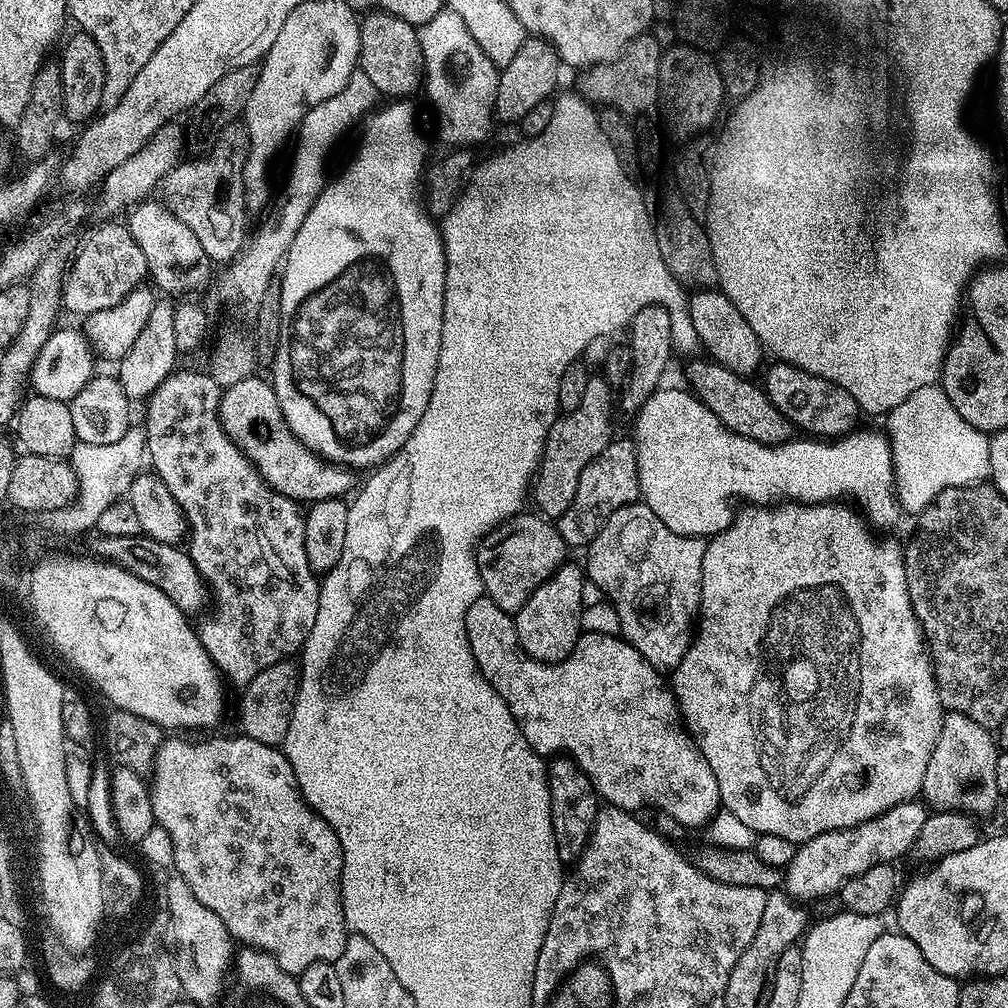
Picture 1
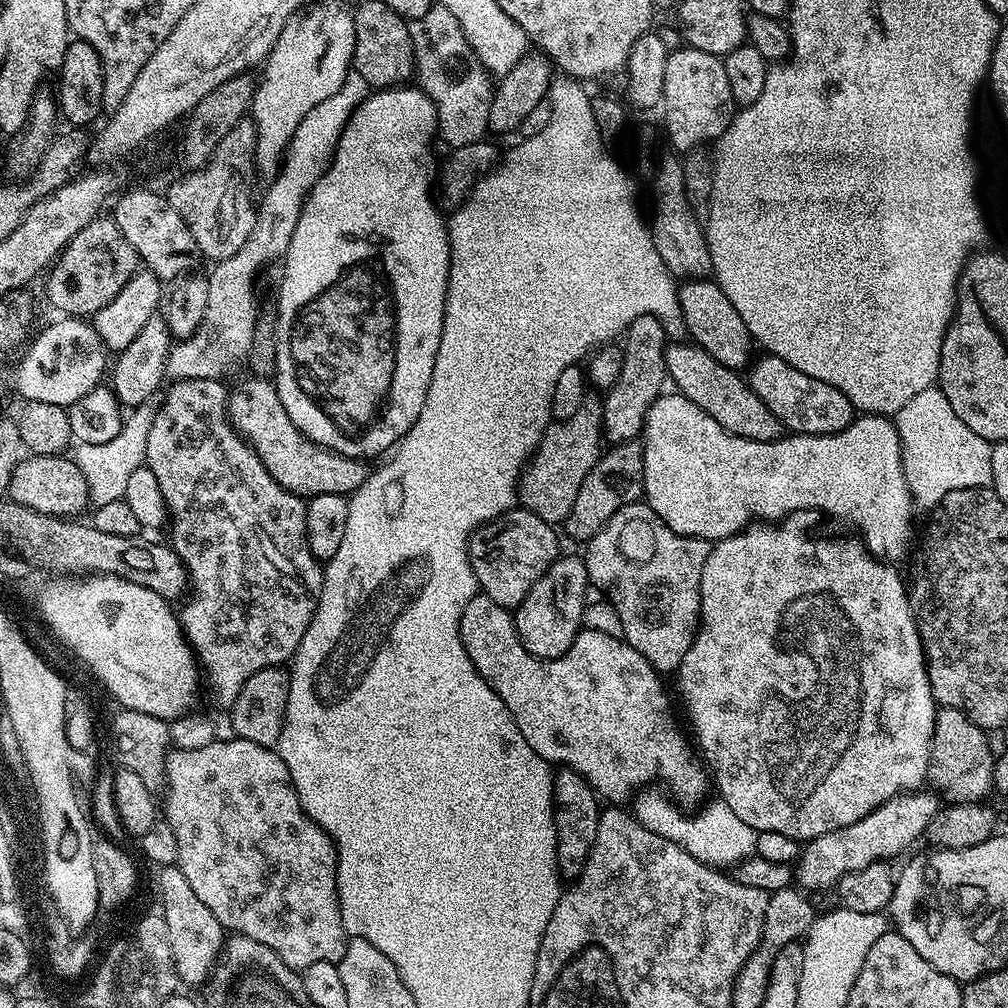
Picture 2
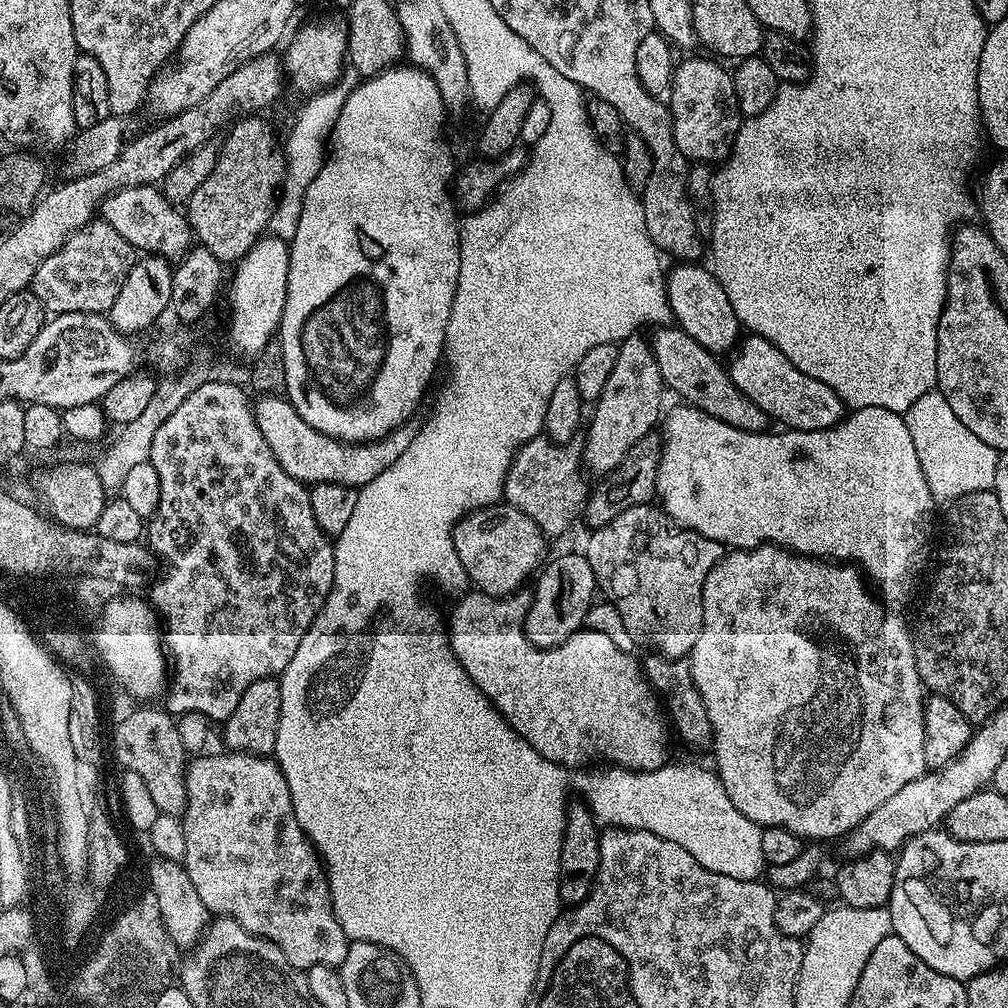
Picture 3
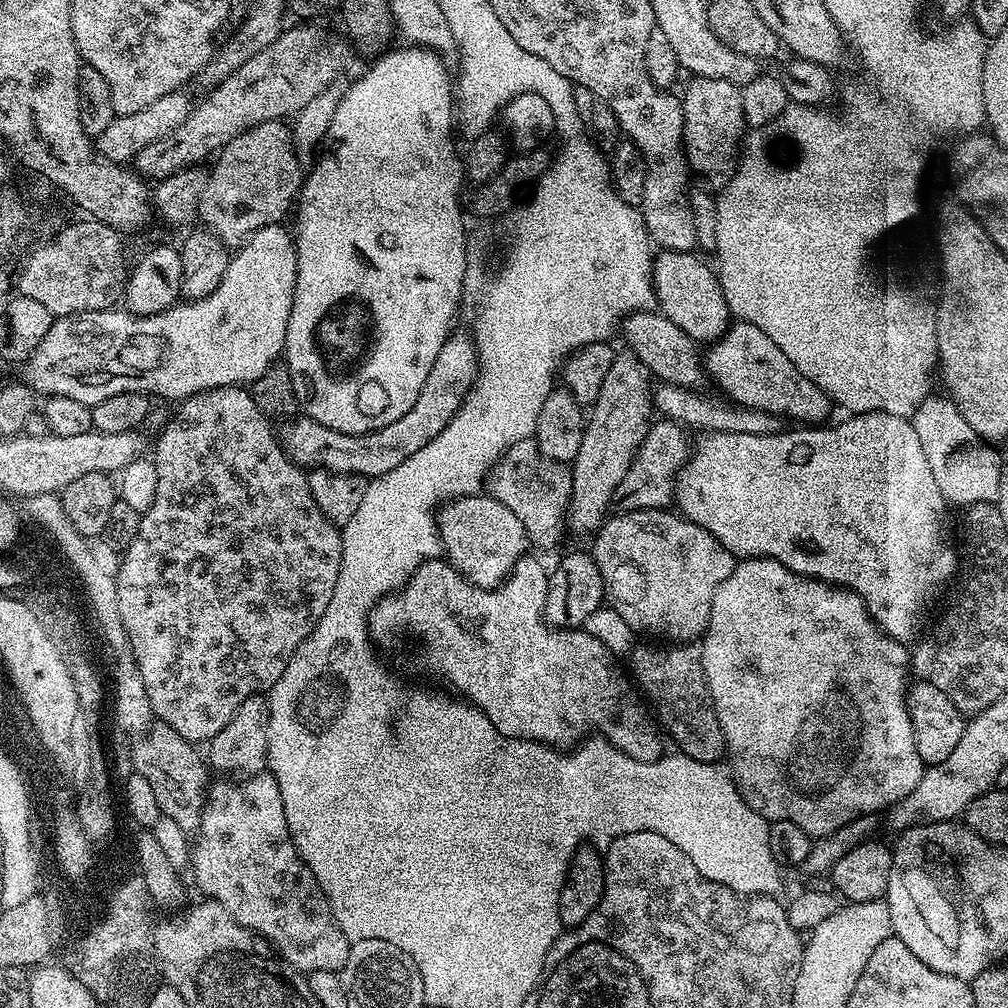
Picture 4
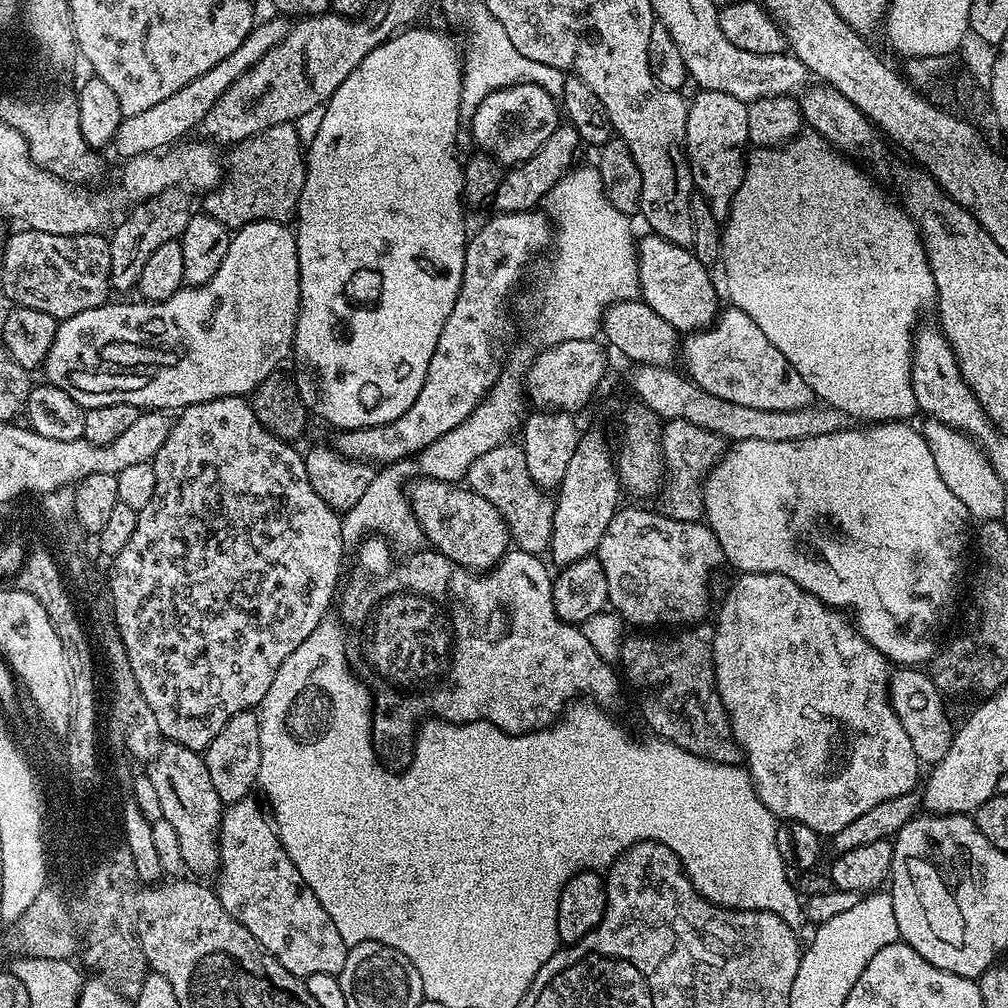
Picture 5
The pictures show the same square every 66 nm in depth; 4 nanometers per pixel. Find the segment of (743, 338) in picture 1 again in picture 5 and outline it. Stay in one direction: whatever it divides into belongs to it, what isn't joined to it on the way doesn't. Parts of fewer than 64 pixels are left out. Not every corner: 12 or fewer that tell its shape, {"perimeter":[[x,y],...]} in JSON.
{"perimeter":[[648,234],[640,296],[677,333],[718,315],[709,265]]}

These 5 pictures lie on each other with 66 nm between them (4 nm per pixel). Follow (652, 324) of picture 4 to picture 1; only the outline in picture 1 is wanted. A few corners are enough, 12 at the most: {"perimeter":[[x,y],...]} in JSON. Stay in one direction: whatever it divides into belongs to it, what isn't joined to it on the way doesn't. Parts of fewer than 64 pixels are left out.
{"perimeter":[[696,358],[691,391],[731,432],[787,444],[794,426],[759,383]]}

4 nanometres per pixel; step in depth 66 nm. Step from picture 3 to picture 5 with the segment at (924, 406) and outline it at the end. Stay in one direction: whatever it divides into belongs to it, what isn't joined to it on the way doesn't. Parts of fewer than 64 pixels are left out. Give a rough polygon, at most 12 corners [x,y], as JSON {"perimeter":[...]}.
{"perimeter":[[931,418],[924,441],[942,482],[979,521],[1001,519],[1007,489],[983,449]]}

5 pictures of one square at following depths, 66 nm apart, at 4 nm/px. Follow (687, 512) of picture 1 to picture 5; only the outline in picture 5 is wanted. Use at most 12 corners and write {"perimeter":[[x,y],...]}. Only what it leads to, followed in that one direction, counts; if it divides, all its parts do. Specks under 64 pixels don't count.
{"perimeter":[[908,422],[741,440],[702,485],[896,666],[936,655],[968,508]]}

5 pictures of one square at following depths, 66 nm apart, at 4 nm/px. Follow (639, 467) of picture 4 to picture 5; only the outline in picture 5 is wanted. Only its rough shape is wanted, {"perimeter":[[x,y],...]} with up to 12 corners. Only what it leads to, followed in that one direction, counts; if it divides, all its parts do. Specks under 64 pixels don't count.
{"perimeter":[[669,420],[660,434],[673,472],[667,515],[699,521],[700,487],[726,442],[694,422]]}

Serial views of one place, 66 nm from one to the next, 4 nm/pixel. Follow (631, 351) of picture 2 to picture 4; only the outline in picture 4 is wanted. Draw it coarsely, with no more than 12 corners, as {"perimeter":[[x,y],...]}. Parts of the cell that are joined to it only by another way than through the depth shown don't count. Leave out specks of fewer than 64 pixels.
{"perimeter":[[621,351],[570,462],[566,524],[592,534],[646,438],[654,377]]}

